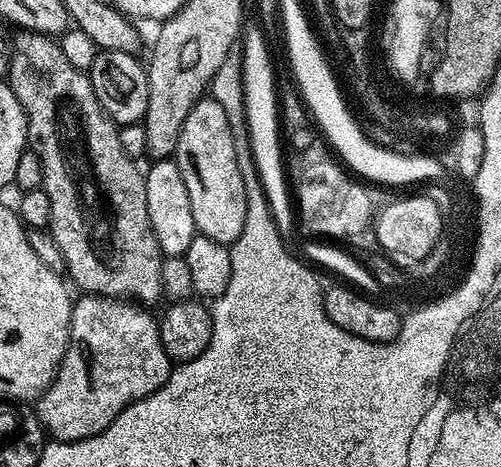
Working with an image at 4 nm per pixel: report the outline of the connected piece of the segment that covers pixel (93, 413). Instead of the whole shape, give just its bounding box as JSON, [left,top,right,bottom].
[34,294,170,443]

